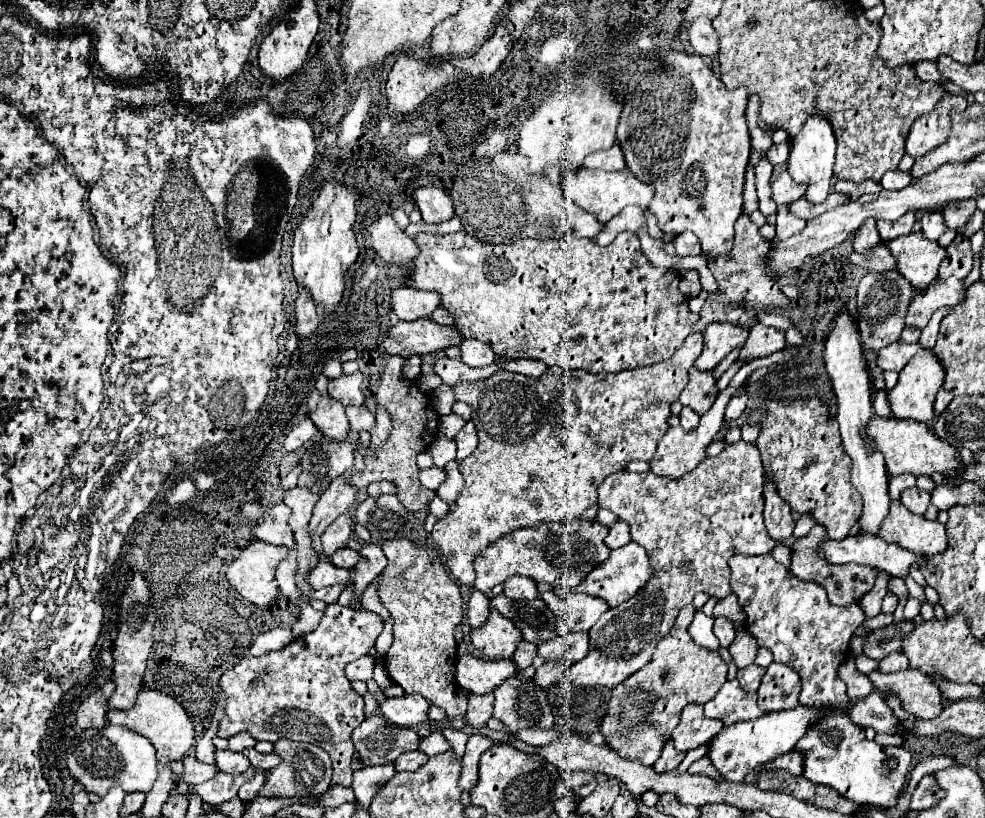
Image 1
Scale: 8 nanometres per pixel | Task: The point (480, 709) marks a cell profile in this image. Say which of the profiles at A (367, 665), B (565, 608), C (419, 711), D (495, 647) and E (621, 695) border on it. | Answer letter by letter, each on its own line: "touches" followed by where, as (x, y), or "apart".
A: apart
B: apart
C: apart
D: apart
E: apart

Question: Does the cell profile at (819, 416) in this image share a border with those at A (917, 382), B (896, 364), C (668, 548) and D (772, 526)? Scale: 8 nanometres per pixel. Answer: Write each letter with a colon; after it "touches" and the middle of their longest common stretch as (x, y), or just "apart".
A: apart
B: apart
C: touches (761, 460)
D: touches (779, 494)

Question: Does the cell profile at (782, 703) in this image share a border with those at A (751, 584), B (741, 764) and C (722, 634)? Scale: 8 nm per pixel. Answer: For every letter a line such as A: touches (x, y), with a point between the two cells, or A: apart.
A: touches (798, 676)
B: touches (782, 710)
C: apart

